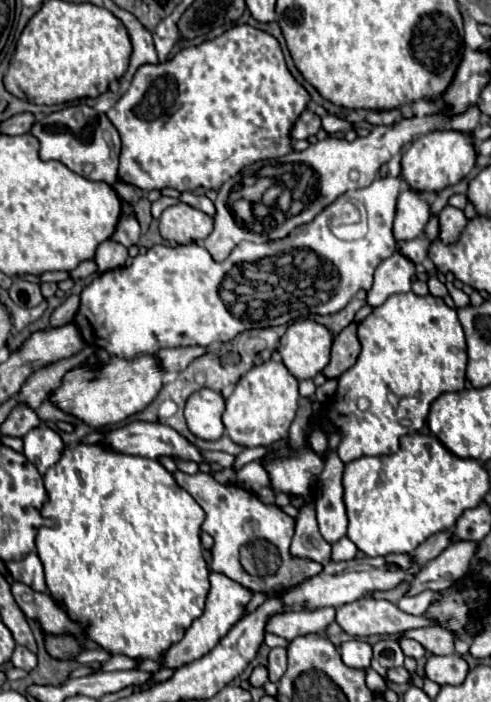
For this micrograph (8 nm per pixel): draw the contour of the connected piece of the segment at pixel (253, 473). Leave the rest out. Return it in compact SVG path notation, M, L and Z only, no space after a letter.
M258 461L245 464L243 468L239 468L237 474L241 476L239 486L243 486L253 493L258 493L261 487L271 488L269 475Z

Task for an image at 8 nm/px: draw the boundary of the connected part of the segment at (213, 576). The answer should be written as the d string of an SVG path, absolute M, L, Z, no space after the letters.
M211 572L209 574L209 582L211 582L211 590L209 590L209 596L207 596L207 604L205 604L205 612L201 618L197 618L189 630L185 632L185 638L177 644L173 644L165 658L163 658L163 666L169 666L169 668L179 668L183 664L189 664L201 656L205 656L217 642L221 636L227 634L227 630L237 624L243 616L243 608L245 604L251 600L251 592L247 592L243 586L235 584L233 580L229 580L227 576L223 574L217 574L217 572Z

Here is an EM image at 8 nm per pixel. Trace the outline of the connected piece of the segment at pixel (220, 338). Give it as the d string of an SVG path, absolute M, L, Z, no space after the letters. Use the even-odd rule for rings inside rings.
M377 176L377 178L375 178L375 180L373 180L373 182L371 182L371 184L369 184L369 186L365 186L365 188L359 188L359 190L349 190L349 192L345 192L345 194L343 194L343 196L339 196L339 198L337 198L337 200L335 200L335 202L333 202L333 204L329 204L329 206L327 206L327 208L325 208L325 210L323 210L323 212L321 212L321 214L319 214L319 216L315 216L315 218L313 218L313 220L311 220L311 222L309 222L309 224L303 224L303 226L299 226L299 228L295 228L295 230L293 230L293 232L291 232L291 234L289 234L289 236L285 236L285 238L281 238L281 240L277 240L277 242L265 242L265 244L255 244L255 242L247 242L247 240L243 240L243 242L241 242L241 244L239 244L239 246L237 246L237 248L235 248L235 250L233 250L233 252L231 252L231 256L229 256L229 258L227 258L227 260L223 260L223 262L215 262L215 260L213 260L213 258L211 258L211 254L209 254L209 252L207 252L207 250L205 250L205 246L201 246L201 244L197 244L197 242L189 242L189 244L179 244L179 246L163 246L163 244L159 244L159 246L153 246L153 248L149 248L149 250L147 250L147 252L143 252L143 254L139 254L139 256L135 256L135 258L133 258L133 262L131 262L131 266L125 266L125 268L117 268L117 270L109 270L109 272L105 272L105 274L101 274L101 276L99 276L99 278L95 278L95 280L93 280L93 282L91 282L91 284L89 284L89 286L85 286L85 288L83 288L83 292L81 292L81 304L79 304L79 310L77 310L77 314L75 314L75 320L73 320L73 322L75 322L75 326L77 326L77 328L79 328L79 332L81 332L81 338L83 338L83 340L85 340L85 344L87 344L87 346L93 346L93 348L103 348L103 350L107 350L107 352L109 352L109 354L113 354L113 356L117 356L117 358L125 358L125 360L133 360L133 358L137 358L137 356L143 356L143 354L149 354L149 356L151 356L151 354L155 354L155 352L159 352L159 350L161 350L161 348L177 348L177 346L209 346L209 344L213 344L213 342L231 342L231 340L233 340L233 338L235 338L235 336L237 336L237 334L241 334L241 332L245 332L245 330L251 330L251 328L269 328L269 326L281 326L281 324L289 324L289 322L295 322L295 320L299 320L299 318L307 318L307 316L311 316L311 314L335 314L335 312L339 312L339 310L343 310L343 308L345 308L345 306L347 306L347 302L349 302L349 300L353 300L353 298L355 298L355 294L357 294L357 292L359 292L359 290L369 290L369 288L371 288L371 286L373 286L373 272L375 272L375 268L377 268L377 266L379 266L379 264L381 264L381 262L383 262L383 260L387 260L387 258L389 258L389 256L391 256L391 254L393 254L393 252L395 252L395 250L397 250L397 246L395 246L395 238L393 238L393 220L395 220L395 212L397 212L397 196L399 196L399 188L401 188L401 178L395 178L395 176ZM352 200L354 200L354 201L358 201L358 202L361 202L361 204L363 204L363 206L365 206L365 210L366 210L366 214L367 214L367 227L368 227L368 230L367 230L367 234L366 234L366 235L365 235L365 236L364 236L364 237L362 237L362 238L359 238L359 239L355 239L355 240L345 240L345 239L341 239L341 238L338 238L338 237L336 237L336 236L333 236L333 234L331 234L331 229L330 229L330 225L331 225L331 226L333 226L333 227L337 227L337 226L341 226L341 225L351 225L351 224L355 224L355 223L358 223L358 222L359 222L359 221L360 221L360 220L361 220L361 214L360 214L360 211L359 211L359 210L357 210L357 211L355 211L355 210L353 210L353 206L351 206L351 204L353 204L353 202L351 202L351 201L352 201Z

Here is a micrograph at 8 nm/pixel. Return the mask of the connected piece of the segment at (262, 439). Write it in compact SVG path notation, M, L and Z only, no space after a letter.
M267 360L253 366L247 374L241 376L233 394L227 398L227 408L223 412L223 424L227 436L245 446L271 446L279 436L287 436L291 420L295 418L299 406L299 388L297 378L287 370L283 362Z

